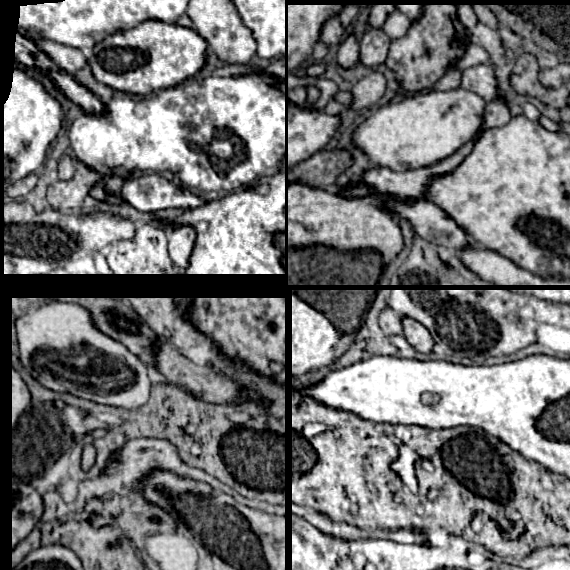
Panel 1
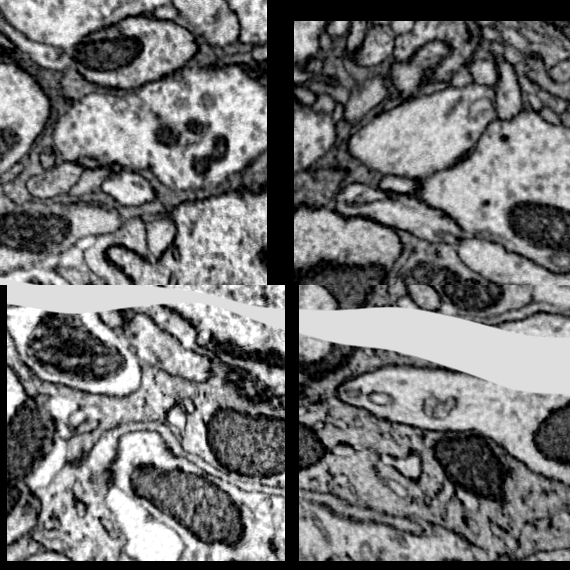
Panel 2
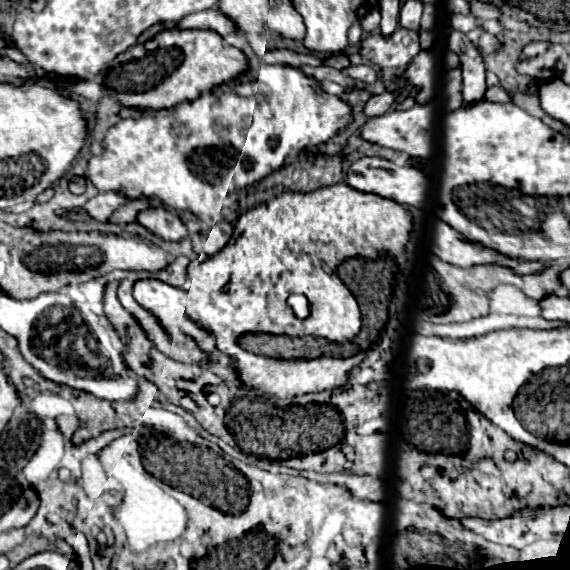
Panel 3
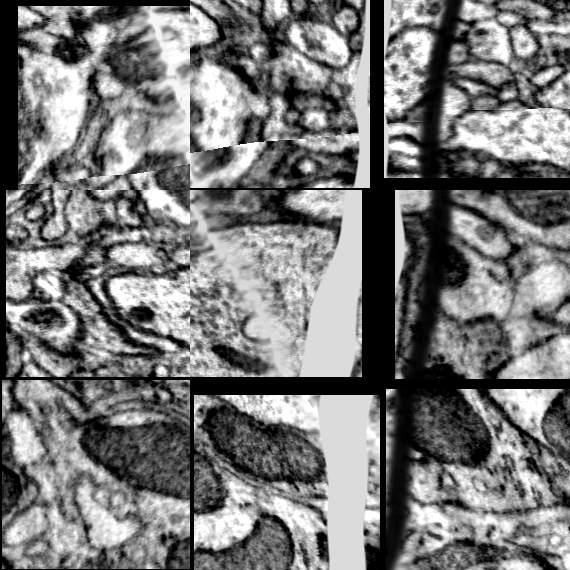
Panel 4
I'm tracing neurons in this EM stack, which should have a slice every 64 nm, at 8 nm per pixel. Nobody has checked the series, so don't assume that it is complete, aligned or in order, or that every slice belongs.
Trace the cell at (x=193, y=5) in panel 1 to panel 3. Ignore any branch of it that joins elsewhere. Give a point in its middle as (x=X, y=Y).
(x=245, y=4)

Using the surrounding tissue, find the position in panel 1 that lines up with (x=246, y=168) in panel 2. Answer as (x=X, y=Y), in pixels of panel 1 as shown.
(x=267, y=166)

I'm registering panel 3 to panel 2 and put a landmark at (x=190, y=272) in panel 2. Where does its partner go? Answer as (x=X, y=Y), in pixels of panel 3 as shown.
(x=244, y=277)

